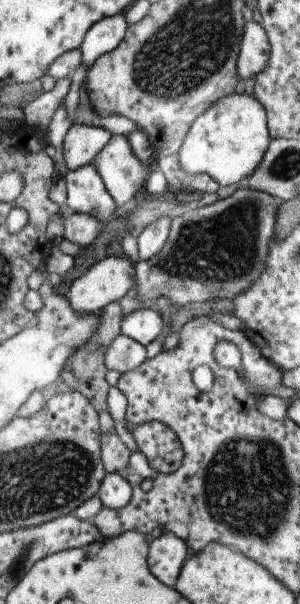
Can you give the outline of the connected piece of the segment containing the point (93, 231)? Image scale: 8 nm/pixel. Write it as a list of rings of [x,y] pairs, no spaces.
[[[68,212],[63,219],[63,237],[79,247],[86,247],[96,239],[103,226],[93,216]]]

